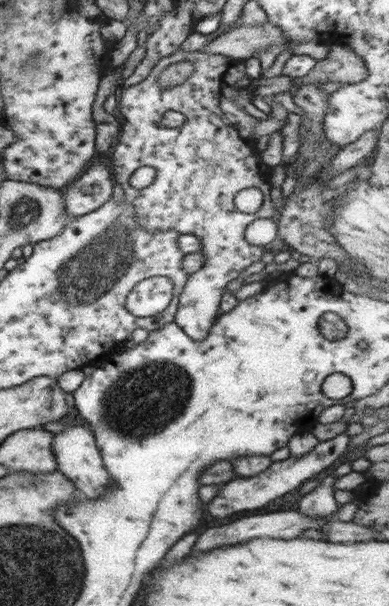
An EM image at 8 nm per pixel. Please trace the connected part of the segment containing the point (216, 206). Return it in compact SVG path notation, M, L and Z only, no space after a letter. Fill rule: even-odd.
M179 48L174 54L160 59L141 83L124 87L120 103L120 108L124 112L123 120L126 122L120 128L118 143L112 152L112 164L114 164L114 178L122 186L125 199L134 209L136 226L150 234L175 230L180 235L196 236L200 242L200 251L205 256L204 267L190 275L186 281L175 314L175 323L194 341L204 340L211 331L212 325L220 315L218 308L227 284L236 278L241 278L241 273L250 264L261 260L264 253L273 251L269 246L254 246L244 239L248 224L262 218L272 219L275 213L274 204L270 199L272 167L263 162L260 151L256 150L252 133L254 122L250 116L242 116L242 112L238 112L238 108L234 108L234 104L230 104L227 98L244 90L250 94L249 85L238 87L239 79L251 80L245 74L245 61L222 54L207 55L202 51L184 51ZM183 60L194 64L194 72L180 85L160 87L157 80L162 71L170 64ZM175 109L181 112L182 116L186 116L182 126L177 128L160 126L164 113ZM140 166L152 166L156 170L156 177L149 186L135 189L128 180ZM252 187L262 190L263 204L255 214L244 214L236 210L233 201L240 190Z

